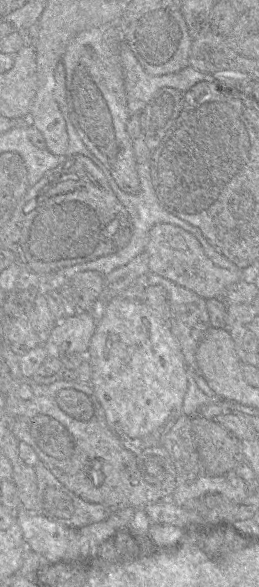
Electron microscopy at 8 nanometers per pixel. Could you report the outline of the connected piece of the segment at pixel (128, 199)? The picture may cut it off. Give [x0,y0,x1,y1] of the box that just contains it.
[54,62,241,281]

